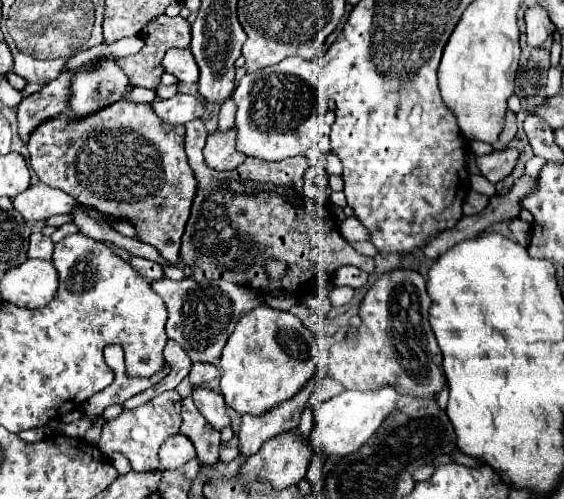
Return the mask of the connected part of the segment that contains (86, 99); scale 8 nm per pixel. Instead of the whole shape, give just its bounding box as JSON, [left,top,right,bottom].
[69,57,133,121]

